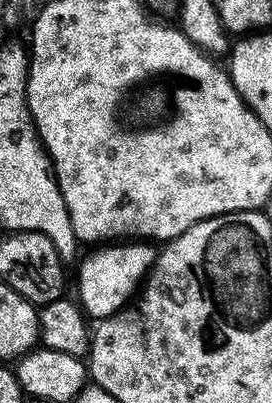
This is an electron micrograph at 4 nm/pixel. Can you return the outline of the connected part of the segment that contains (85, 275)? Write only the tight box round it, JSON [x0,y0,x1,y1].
[78,241,158,320]

